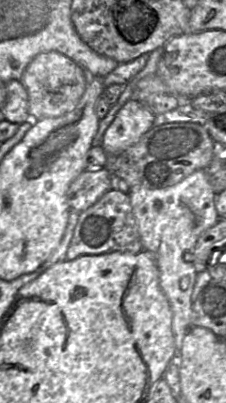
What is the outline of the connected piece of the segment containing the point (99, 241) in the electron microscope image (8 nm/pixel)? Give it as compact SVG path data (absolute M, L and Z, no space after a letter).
M111 189L94 205L80 212L79 220L67 250L66 260L74 260L81 255L100 255L116 251L138 254L143 250L129 194Z

